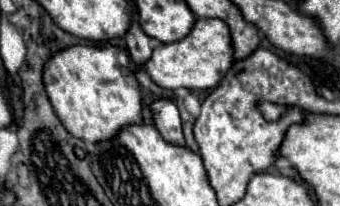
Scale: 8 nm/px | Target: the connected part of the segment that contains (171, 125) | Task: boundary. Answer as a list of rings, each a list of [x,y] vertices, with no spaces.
[[[159,99],[153,103],[153,115],[155,115],[155,127],[161,133],[165,141],[171,145],[181,145],[185,147],[183,131],[181,131],[181,119],[179,119],[179,109],[175,103]]]

